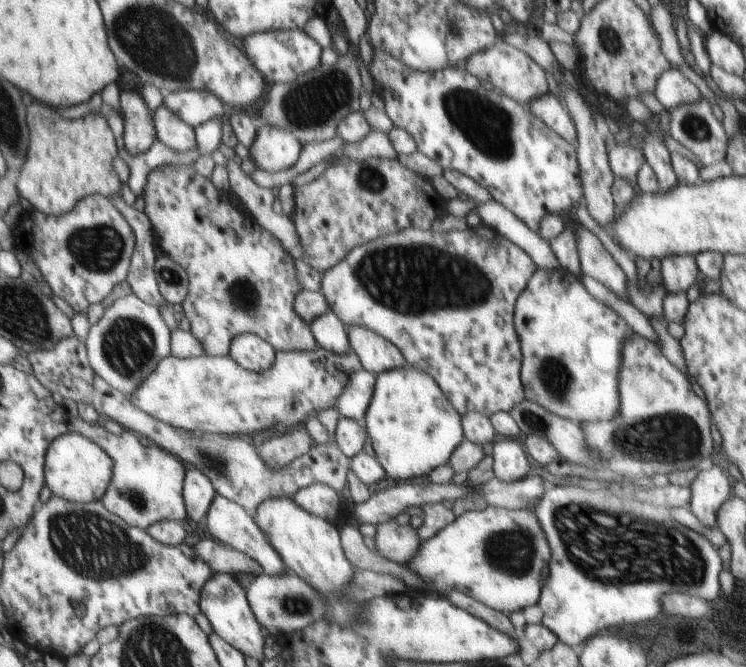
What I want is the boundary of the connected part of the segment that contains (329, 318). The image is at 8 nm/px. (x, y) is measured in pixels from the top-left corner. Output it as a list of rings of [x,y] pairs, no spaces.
[[[328,309],[310,324],[318,345],[335,353],[345,353],[350,350],[346,325],[334,314],[334,311]]]

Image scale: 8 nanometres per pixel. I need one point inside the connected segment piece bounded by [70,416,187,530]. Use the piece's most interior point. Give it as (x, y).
(146, 488)

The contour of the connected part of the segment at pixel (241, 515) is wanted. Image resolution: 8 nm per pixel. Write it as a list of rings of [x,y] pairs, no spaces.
[[[216,494],[208,509],[204,522],[207,524],[209,534],[218,538],[220,542],[230,544],[232,548],[235,548],[240,552],[245,552],[248,556],[256,559],[269,575],[275,575],[282,571],[286,571],[280,555],[272,548],[272,545],[269,544],[262,530],[258,528],[258,525],[253,519],[253,514],[249,513],[237,502],[228,500],[225,496]]]

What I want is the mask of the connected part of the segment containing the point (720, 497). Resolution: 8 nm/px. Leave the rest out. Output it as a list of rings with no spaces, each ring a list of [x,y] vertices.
[[[714,464],[709,470],[699,471],[689,488],[689,510],[706,526],[717,527],[718,509],[730,498],[730,480]]]

